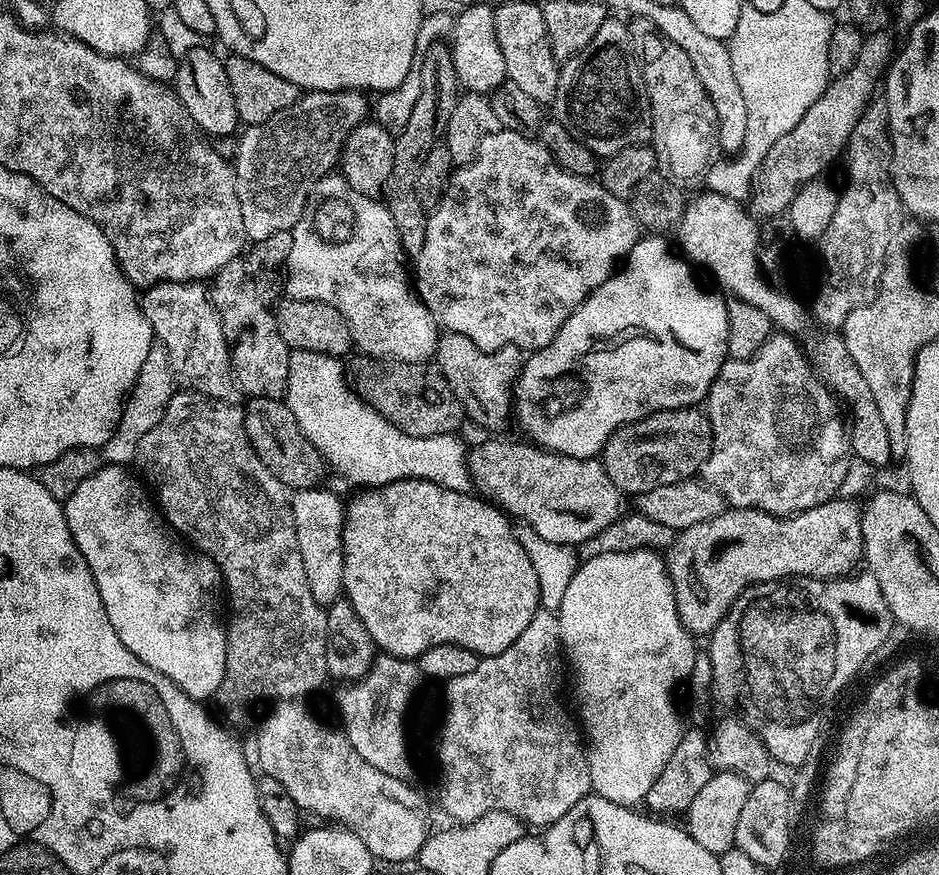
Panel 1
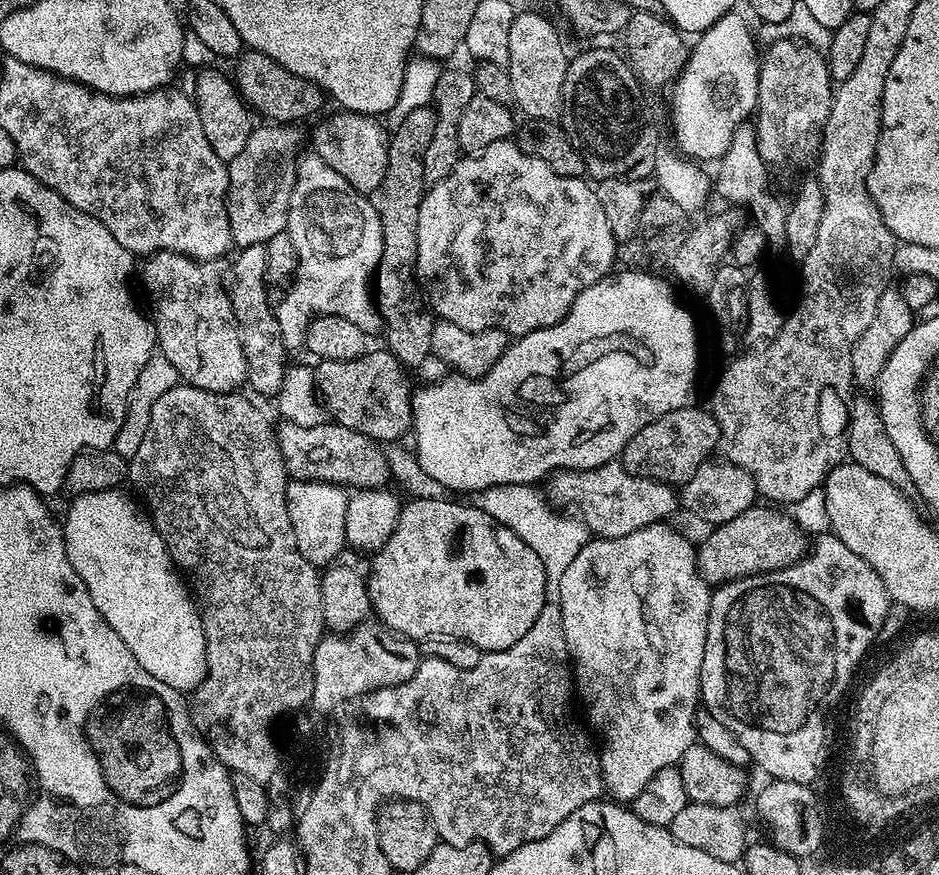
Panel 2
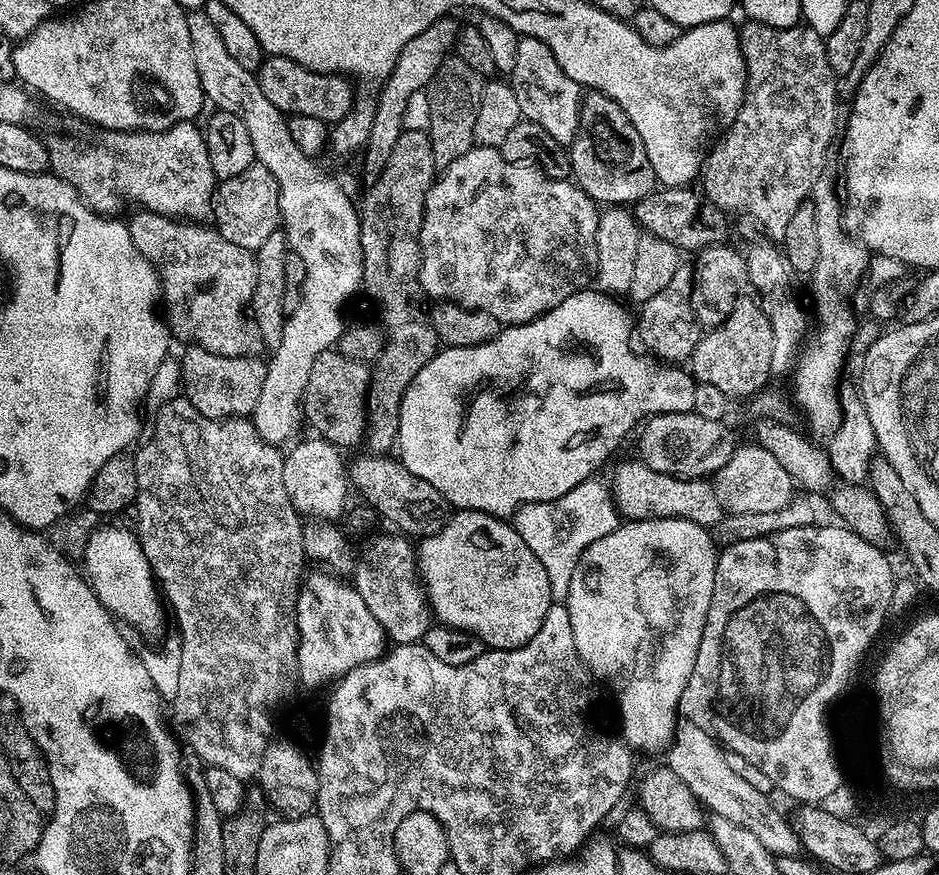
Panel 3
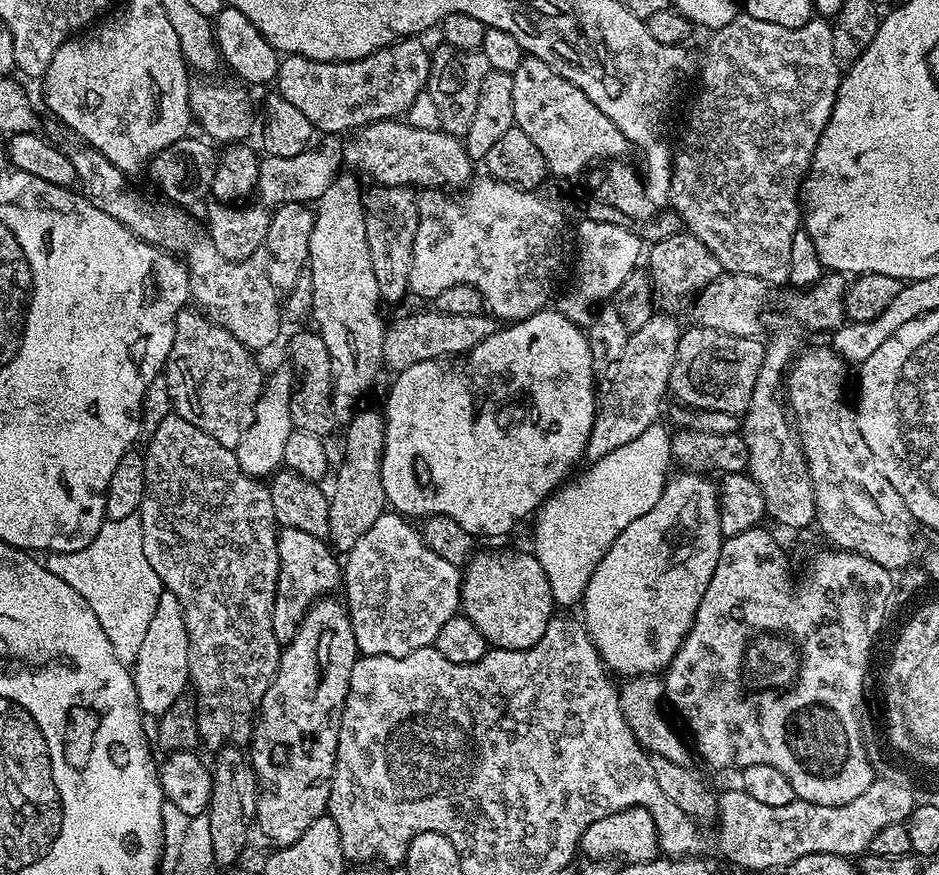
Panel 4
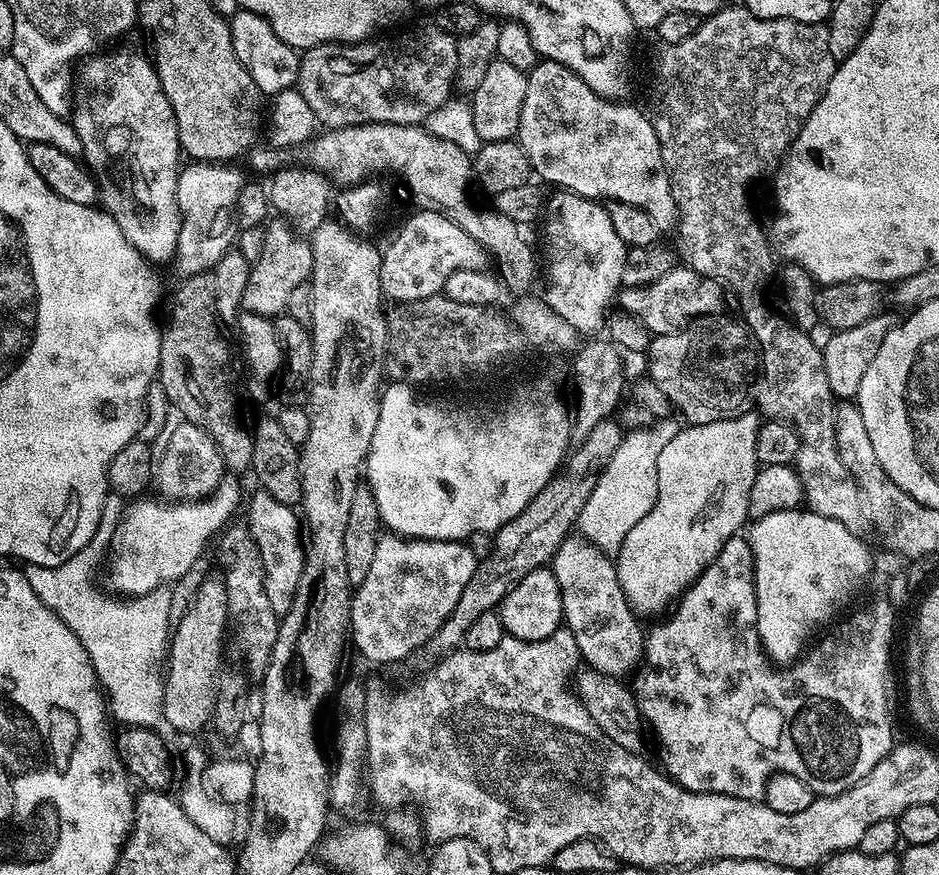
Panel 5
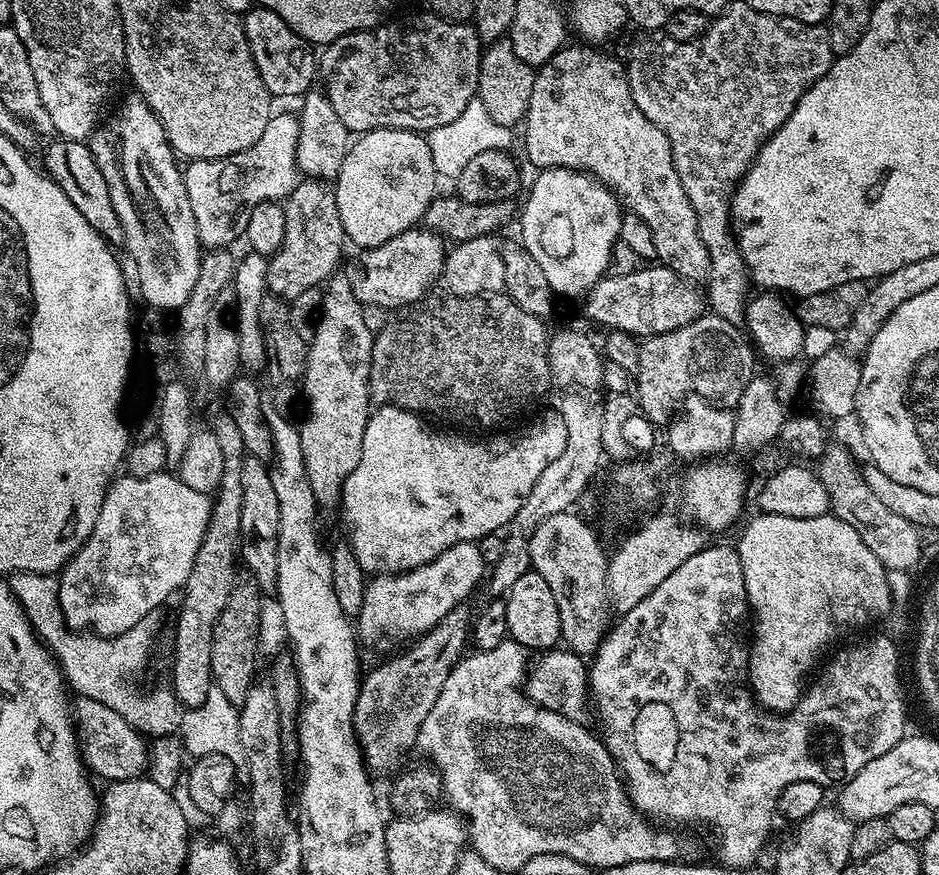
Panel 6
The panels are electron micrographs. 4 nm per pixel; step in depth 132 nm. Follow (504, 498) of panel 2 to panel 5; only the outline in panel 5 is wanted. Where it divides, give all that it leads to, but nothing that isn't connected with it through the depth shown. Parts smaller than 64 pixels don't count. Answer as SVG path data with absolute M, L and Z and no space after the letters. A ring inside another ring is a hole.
M657 419L649 423L649 428L636 428L629 431L618 446L614 458L598 477L598 491L586 502L580 511L579 527L589 528L587 543L599 548L605 554L620 551L622 542L654 506L658 498L658 457L661 456L666 442L681 430L675 419Z

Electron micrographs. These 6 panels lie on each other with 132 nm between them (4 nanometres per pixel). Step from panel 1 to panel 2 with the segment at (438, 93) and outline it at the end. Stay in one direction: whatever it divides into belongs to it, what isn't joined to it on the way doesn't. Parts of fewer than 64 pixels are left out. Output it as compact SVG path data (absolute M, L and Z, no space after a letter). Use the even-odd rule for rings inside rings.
M427 107L413 110L407 118L402 118L402 126L391 129L386 176L370 195L382 222L384 239L380 267L374 273L374 303L382 321L382 337L388 343L385 344L387 351L395 354L408 370L432 356L430 334L434 316L426 307L414 273L418 254L418 210L426 191L424 159L426 146L430 146L430 138L434 138L435 125L436 113Z

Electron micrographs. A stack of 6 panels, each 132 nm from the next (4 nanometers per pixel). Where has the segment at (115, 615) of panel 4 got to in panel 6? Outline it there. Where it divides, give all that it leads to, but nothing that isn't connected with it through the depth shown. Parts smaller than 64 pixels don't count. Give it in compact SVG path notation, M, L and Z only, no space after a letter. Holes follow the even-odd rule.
M14 572L7 577L14 598L27 614L32 629L37 637L50 649L58 661L60 670L69 689L73 688L76 696L94 698L94 702L102 702L102 706L110 706L110 710L118 710L130 726L134 726L145 737L176 736L180 730L182 706L176 700L171 687L156 688L153 692L139 692L128 685L128 679L136 676L148 664L148 655L152 652L152 639L156 636L155 615L142 618L130 630L120 636L97 636L81 634L70 630L62 622L60 603L58 602L59 579L46 572Z

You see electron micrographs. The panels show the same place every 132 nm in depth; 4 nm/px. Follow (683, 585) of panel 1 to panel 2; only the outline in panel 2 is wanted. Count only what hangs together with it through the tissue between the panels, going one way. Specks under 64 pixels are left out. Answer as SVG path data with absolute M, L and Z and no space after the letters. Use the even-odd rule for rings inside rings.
M754 506L738 514L738 518L730 518L730 522L715 525L710 538L699 545L696 564L700 567L701 576L710 586L740 580L744 576L757 576L759 572L777 572L796 564L809 551L809 533L799 528L787 511L776 506L760 507Z

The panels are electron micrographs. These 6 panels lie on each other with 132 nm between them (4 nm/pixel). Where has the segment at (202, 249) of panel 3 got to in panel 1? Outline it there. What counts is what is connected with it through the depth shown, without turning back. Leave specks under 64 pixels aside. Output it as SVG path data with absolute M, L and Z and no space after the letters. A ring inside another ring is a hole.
M162 282L143 289L139 301L146 322L152 324L153 337L170 358L175 383L212 400L228 400L234 392L232 359L209 289L200 282Z

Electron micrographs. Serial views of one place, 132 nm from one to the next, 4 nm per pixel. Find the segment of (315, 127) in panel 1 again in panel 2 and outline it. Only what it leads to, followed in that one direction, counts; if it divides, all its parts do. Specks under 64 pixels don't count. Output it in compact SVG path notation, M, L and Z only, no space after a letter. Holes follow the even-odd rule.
M269 123L268 128L253 127L250 138L246 138L246 147L238 158L227 161L228 165L228 217L233 245L243 250L255 244L267 244L274 234L288 227L288 207L290 194L296 185L296 166L301 155L299 127L290 124Z

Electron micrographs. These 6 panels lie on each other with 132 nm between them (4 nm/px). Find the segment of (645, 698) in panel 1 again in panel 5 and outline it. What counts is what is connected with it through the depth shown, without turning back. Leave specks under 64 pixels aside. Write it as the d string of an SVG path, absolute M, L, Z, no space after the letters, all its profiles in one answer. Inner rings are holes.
M749 410L738 418L722 422L688 424L681 427L680 432L670 438L670 442L666 442L658 457L658 498L650 514L646 514L646 518L642 518L642 522L638 522L638 526L626 534L620 551L614 556L617 580L633 612L644 617L652 616L663 608L671 609L674 602L679 601L712 565L714 558L718 558L729 538L737 535L749 523L750 486L754 486L758 471L756 435L761 423L761 417Z

